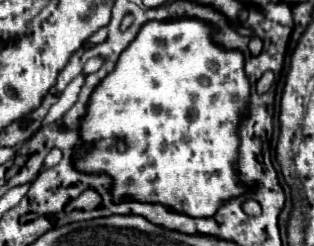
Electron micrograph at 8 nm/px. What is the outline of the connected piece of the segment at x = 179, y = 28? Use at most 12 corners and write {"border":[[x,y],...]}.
{"border":[[148,22],[94,90],[76,168],[194,218],[232,168],[244,56]]}

